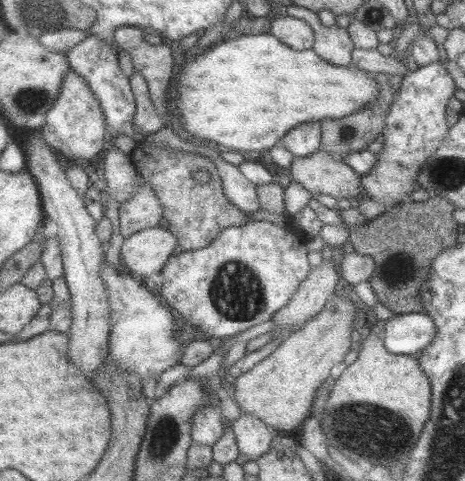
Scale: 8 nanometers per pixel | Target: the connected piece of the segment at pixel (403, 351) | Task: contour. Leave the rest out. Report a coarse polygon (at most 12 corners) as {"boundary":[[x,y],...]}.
{"boundary":[[421,312],[393,316],[382,341],[388,352],[417,356],[437,334]]}

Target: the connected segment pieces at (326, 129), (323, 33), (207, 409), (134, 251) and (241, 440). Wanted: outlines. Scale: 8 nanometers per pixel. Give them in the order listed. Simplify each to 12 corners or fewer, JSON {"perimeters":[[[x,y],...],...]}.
{"perimeters":[[[373,74],[378,96],[363,110],[321,124],[322,149],[342,162],[382,133],[394,90]],[[288,5],[315,34],[313,50],[335,66],[351,66],[355,45],[347,29],[322,25],[318,13]],[[202,406],[190,418],[193,442],[213,444],[224,434],[220,411]],[[158,225],[125,238],[120,261],[142,280],[156,278],[179,249]],[[243,413],[231,422],[241,454],[256,460],[276,434]]]}

